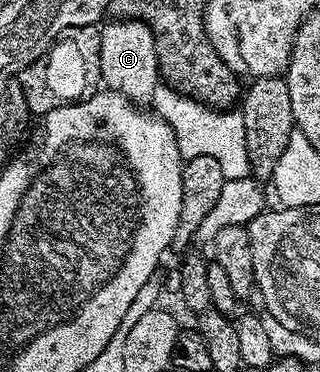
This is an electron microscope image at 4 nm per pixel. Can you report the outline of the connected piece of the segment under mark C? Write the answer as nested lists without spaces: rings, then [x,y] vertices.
[[[116,18],[115,23],[104,22],[99,35],[99,55],[102,86],[108,92],[123,95],[136,105],[150,104],[153,93],[161,85],[155,38],[149,28],[139,19]]]

